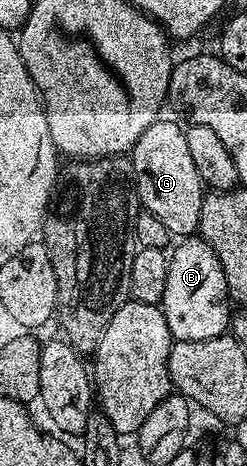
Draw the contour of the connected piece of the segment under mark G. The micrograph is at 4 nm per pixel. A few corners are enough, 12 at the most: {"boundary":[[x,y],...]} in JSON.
{"boundary":[[149,124],[130,150],[142,209],[198,231],[205,187],[185,129]]}

